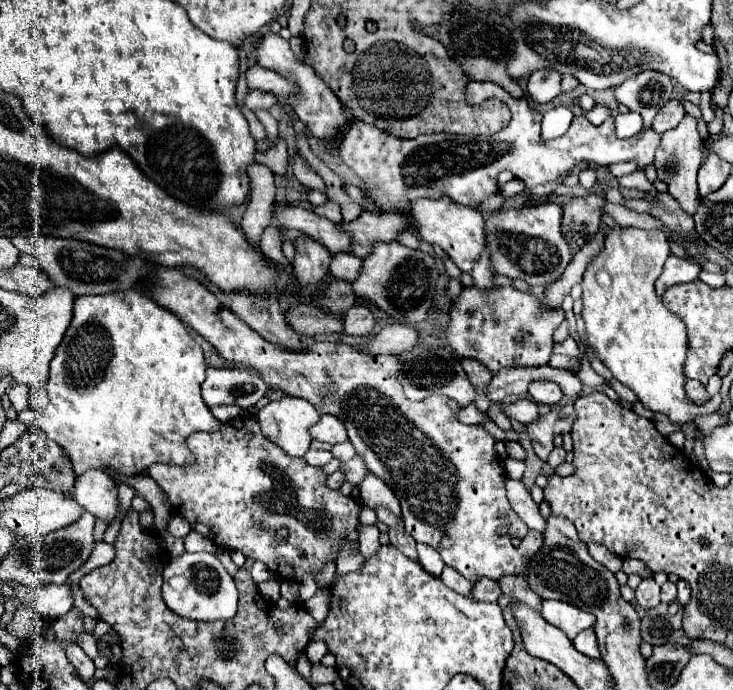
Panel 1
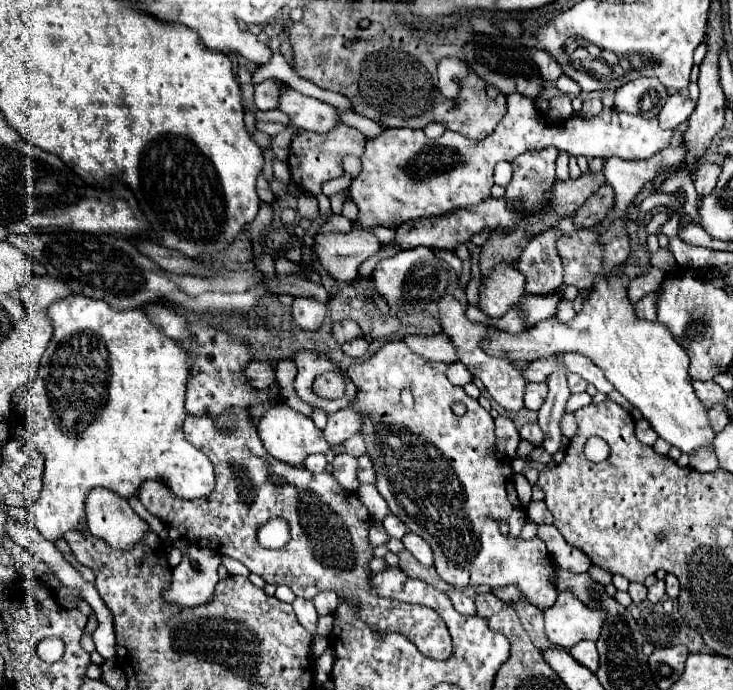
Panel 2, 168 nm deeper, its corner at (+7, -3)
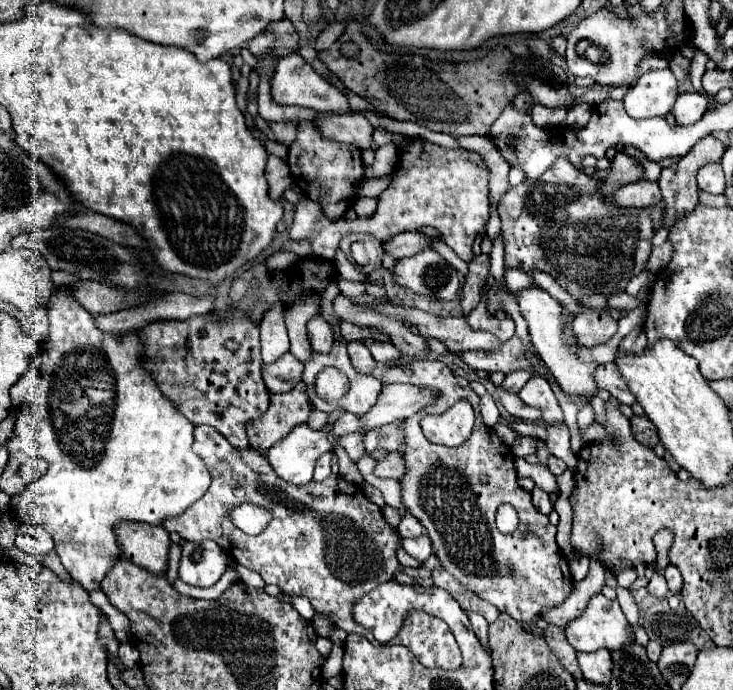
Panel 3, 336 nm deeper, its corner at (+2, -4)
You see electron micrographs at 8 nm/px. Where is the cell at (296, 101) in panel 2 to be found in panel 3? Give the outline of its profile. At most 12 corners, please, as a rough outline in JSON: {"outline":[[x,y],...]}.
{"outline":[[360,113],[322,115],[318,131],[374,149],[374,127]]}

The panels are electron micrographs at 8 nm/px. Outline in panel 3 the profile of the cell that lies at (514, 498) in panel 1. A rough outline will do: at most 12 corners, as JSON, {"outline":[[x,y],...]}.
{"outline":[[566,557],[574,581],[588,575],[588,557]]}

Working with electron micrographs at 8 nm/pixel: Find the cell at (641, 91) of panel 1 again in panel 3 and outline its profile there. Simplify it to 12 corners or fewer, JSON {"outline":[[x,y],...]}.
{"outline":[[670,69],[646,73],[624,105],[646,119],[672,111],[678,81]]}

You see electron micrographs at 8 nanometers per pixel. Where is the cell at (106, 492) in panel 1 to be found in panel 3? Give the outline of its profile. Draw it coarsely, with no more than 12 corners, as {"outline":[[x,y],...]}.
{"outline":[[122,523],[126,559],[154,575],[168,571],[170,539],[162,527]]}

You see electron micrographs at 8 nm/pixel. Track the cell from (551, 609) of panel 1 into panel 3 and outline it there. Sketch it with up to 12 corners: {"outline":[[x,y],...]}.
{"outline":[[602,593],[566,627],[576,651],[620,651],[634,635]]}

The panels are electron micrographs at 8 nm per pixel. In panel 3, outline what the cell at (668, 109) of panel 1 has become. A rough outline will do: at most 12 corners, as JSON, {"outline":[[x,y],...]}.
{"outline":[[682,93],[672,115],[692,125],[708,111],[708,95]]}

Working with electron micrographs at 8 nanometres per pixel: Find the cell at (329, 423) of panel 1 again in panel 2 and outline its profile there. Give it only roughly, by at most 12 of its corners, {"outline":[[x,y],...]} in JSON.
{"outline":[[351,408],[329,416],[323,436],[339,446],[357,434],[361,414]]}

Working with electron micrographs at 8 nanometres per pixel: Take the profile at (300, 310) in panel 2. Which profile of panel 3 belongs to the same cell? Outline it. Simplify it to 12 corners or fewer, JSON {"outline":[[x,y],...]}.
{"outline":[[322,317],[308,323],[312,351],[330,353],[332,329]]}

